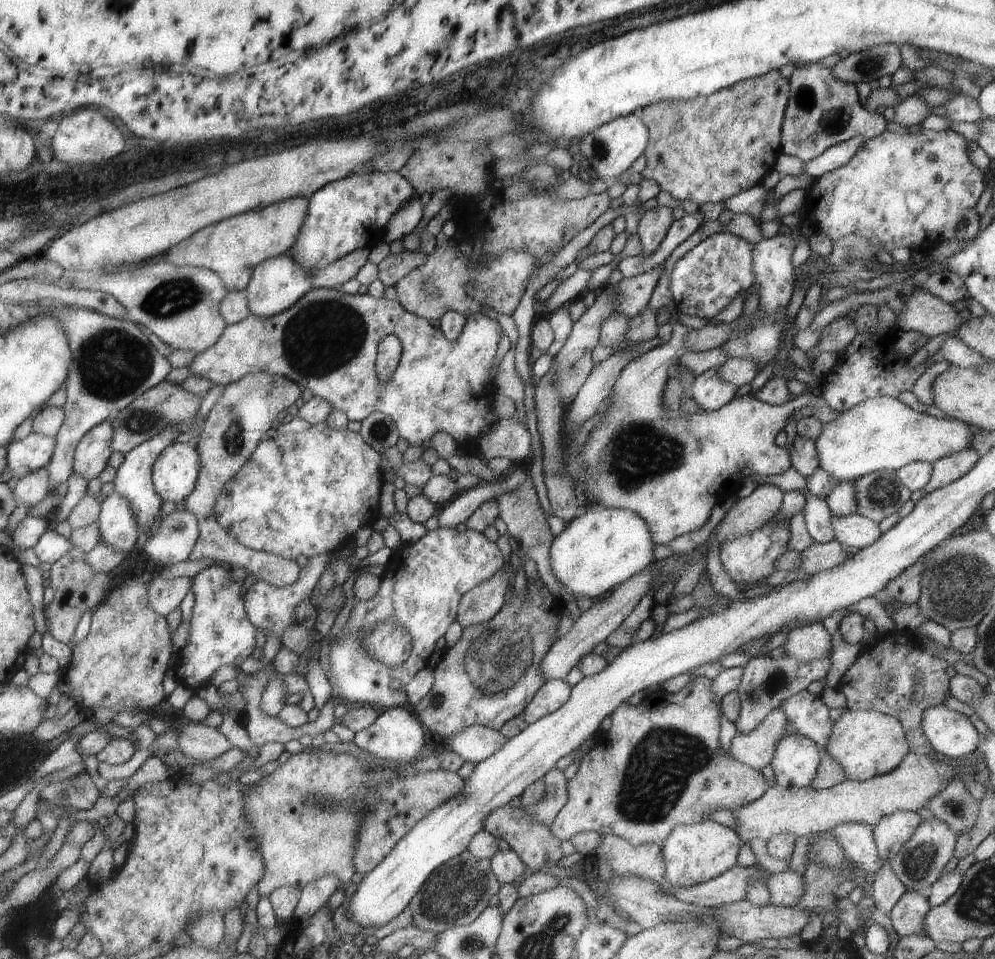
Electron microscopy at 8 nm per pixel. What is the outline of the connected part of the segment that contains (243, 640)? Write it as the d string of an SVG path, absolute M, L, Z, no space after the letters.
M211 565L210 567L203 568L201 571L197 572L194 576L192 576L192 586L191 591L194 594L194 603L192 606L192 615L190 618L190 633L187 639L187 644L181 650L178 650L179 658L177 658L177 662L175 662L175 666L173 666L173 670L175 670L174 676L179 684L181 684L185 688L191 689L193 692L197 690L200 686L203 686L205 683L209 684L207 678L215 672L219 668L219 666L223 666L223 664L227 664L227 666L239 666L239 664L253 652L253 648L255 648L255 626L248 619L246 610L244 609L244 601L243 598L239 599L239 586L242 584L235 584L230 582L230 572L231 569L223 565Z

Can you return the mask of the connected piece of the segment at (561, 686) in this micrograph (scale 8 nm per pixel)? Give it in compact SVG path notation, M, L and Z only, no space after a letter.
M551 679L545 681L522 710L524 722L529 724L538 721L541 717L557 710L567 702L570 688L571 686L565 680Z

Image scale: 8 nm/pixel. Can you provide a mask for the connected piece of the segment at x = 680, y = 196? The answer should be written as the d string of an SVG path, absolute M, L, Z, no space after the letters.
M772 70L756 77L740 80L739 82L733 83L731 86L720 88L704 97L695 97L681 101L671 99L649 103L642 108L640 117L643 124L648 128L648 143L643 152L646 158L646 165L640 173L645 179L655 180L660 190L665 190L673 199L691 201L697 206L702 202L724 202L724 200L727 200L727 198L734 194L747 190L752 186L759 185L761 177L766 172L774 170L776 156L781 153L780 128L789 93L789 81L783 78L778 70Z

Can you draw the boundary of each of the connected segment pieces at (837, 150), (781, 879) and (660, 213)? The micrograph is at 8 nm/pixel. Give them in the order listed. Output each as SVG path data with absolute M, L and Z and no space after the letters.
M855 135L849 140L826 148L819 156L804 163L804 172L816 179L824 172L843 166L863 146L865 139L864 136Z
M791 870L770 874L766 887L770 904L778 907L795 907L804 895L804 876Z
M656 206L645 209L638 220L636 234L640 240L642 254L649 254L664 239L665 233L673 222L671 208Z

